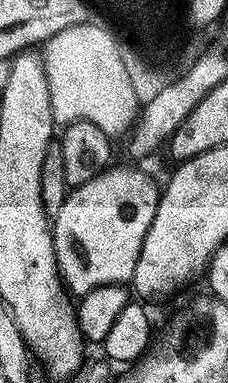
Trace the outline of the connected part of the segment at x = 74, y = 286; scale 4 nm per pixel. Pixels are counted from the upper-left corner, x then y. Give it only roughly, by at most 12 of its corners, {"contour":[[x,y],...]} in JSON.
{"contour":[[135,167],[74,188],[53,217],[75,297],[130,284],[161,191]]}

